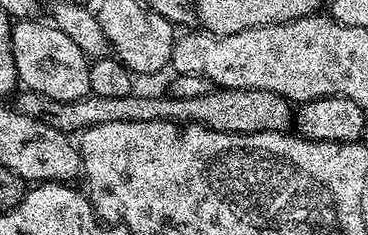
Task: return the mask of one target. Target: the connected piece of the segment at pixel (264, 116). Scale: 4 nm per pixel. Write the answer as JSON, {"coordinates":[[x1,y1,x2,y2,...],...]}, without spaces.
{"coordinates":[[216,88,211,94,191,98,141,98,135,92,128,96,96,96,87,94,80,100,52,100,36,92,23,89,17,95,18,113,40,120,61,134,77,135,89,126,99,126,109,122,154,122,157,120,185,120,190,124,207,126,210,130,220,130,229,134,281,134,291,129,295,107,284,96,263,90,224,90]]}

